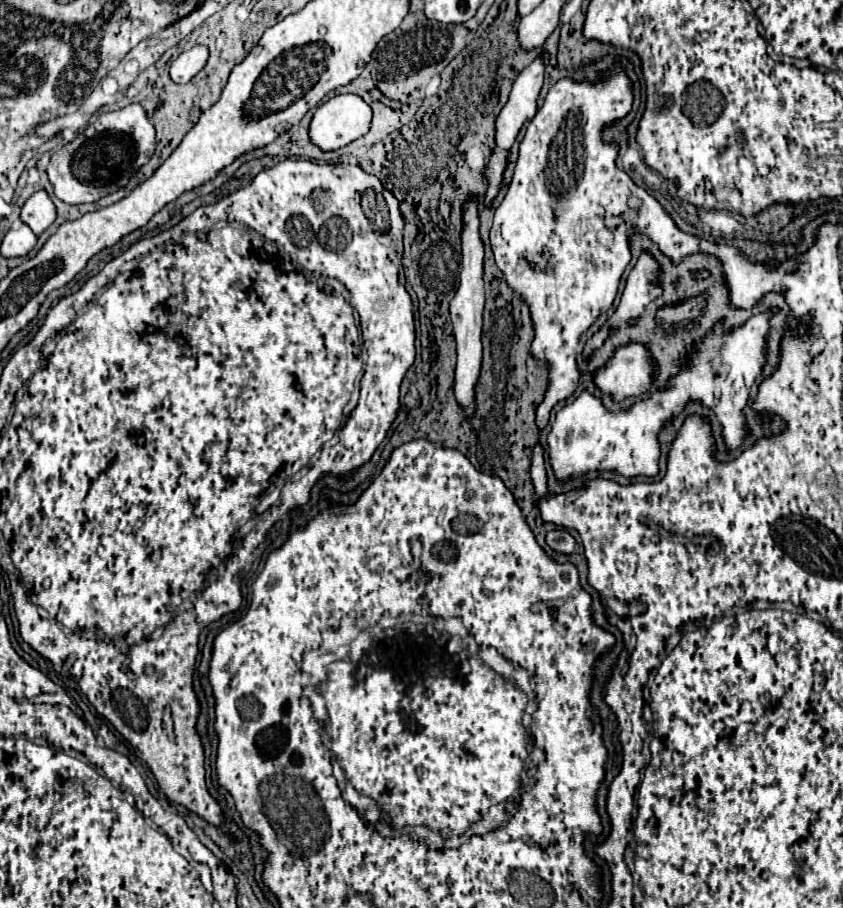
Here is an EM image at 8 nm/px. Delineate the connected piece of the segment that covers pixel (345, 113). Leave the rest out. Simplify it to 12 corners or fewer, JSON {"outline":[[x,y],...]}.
{"outline":[[339,94],[317,108],[309,138],[323,152],[355,142],[371,106]]}

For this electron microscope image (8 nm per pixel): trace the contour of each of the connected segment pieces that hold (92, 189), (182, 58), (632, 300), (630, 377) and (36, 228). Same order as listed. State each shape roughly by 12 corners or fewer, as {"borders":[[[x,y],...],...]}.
{"borders":[[[139,104],[101,114],[49,160],[55,196],[97,202],[155,152]],[[201,44],[181,52],[171,80],[189,82],[203,70],[209,50]],[[649,252],[627,276],[617,310],[587,340],[589,360],[611,328],[637,318],[661,296],[661,266]],[[643,344],[617,348],[595,384],[617,402],[651,386]],[[37,190],[23,206],[21,220],[41,234],[55,220],[55,204]]]}

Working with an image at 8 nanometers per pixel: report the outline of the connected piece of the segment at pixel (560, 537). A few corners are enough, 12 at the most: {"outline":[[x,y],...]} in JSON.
{"outline":[[551,530],[545,540],[555,552],[571,554],[575,538],[567,530]]}

